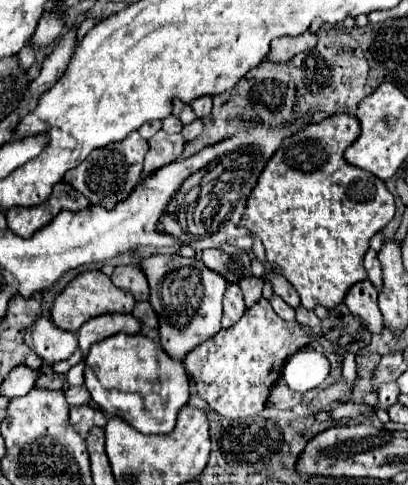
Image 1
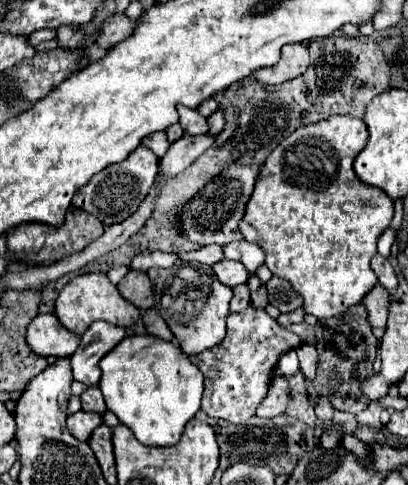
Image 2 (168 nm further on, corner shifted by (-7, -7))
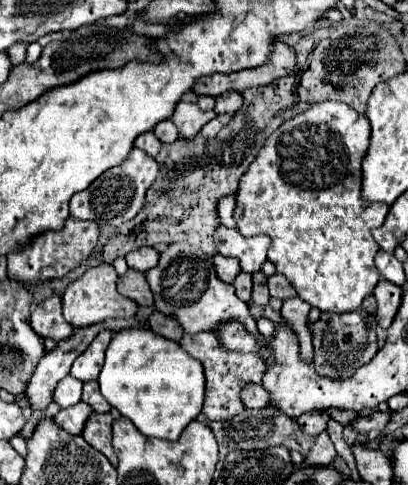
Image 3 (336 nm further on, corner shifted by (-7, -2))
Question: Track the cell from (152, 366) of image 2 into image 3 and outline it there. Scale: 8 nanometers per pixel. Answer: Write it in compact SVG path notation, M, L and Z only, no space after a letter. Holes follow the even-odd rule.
M121 329L113 335L99 385L109 405L131 419L143 435L169 441L179 439L181 431L197 419L205 399L203 365L179 343L155 335L151 329Z

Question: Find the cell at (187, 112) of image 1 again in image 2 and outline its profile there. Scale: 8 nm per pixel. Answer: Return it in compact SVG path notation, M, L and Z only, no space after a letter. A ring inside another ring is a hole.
M179 106L177 112L179 112L179 124L183 126L185 134L193 134L195 136L195 134L205 134L207 132L207 122L197 110Z

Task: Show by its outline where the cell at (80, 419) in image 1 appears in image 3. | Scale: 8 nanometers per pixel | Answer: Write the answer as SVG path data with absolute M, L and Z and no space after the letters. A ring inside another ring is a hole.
M79 401L79 403L73 405L73 407L61 409L61 411L53 417L53 421L55 421L55 425L59 425L61 429L65 429L67 433L71 433L71 435L81 435L83 427L85 427L85 421L87 421L87 417L89 417L91 413L93 413L93 409L91 409L87 403Z

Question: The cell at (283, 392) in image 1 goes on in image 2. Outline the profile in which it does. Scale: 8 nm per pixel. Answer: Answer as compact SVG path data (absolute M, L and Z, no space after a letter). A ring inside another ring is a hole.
M282 376L277 377L269 388L269 396L259 404L257 416L259 418L275 418L287 410L289 402L291 402L291 388Z

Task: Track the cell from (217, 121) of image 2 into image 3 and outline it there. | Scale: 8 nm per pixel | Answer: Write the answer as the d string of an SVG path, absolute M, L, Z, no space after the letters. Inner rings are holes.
M225 91L223 95L217 97L217 105L215 105L215 111L221 115L221 113L235 113L239 111L239 107L243 105L243 95L241 91Z

